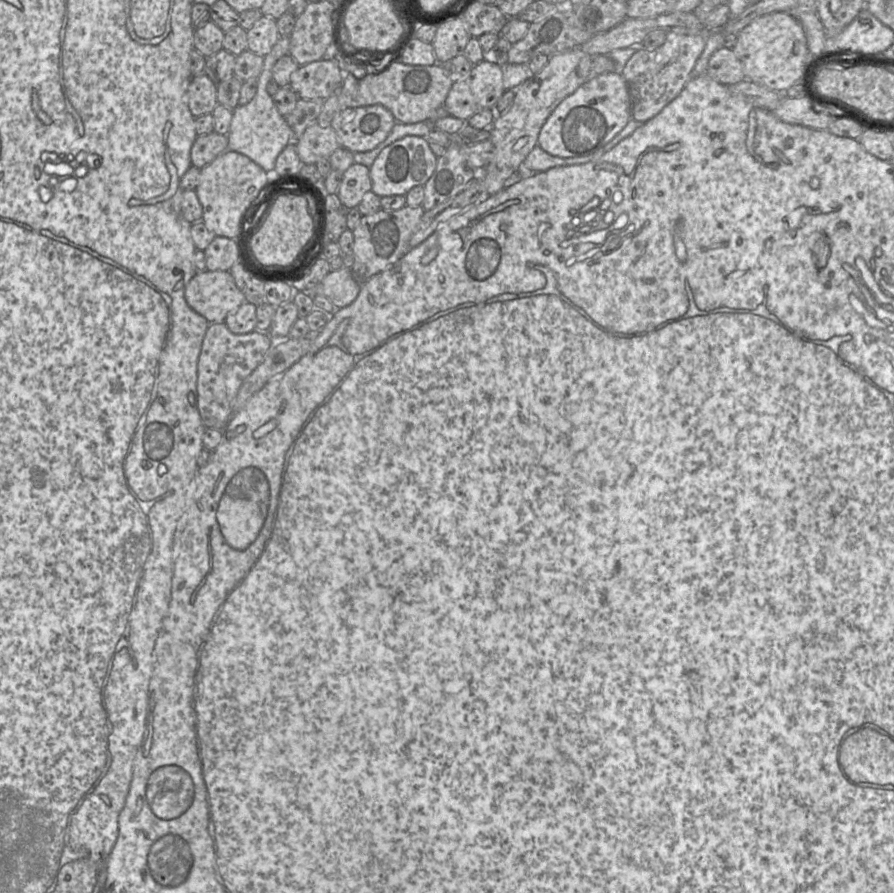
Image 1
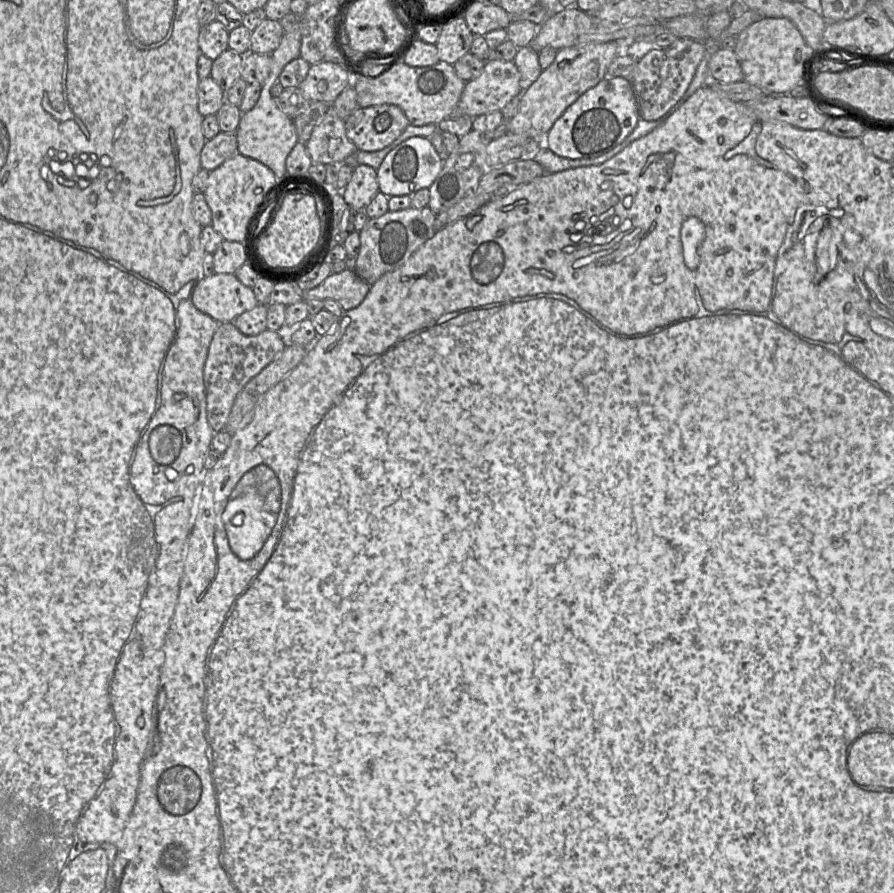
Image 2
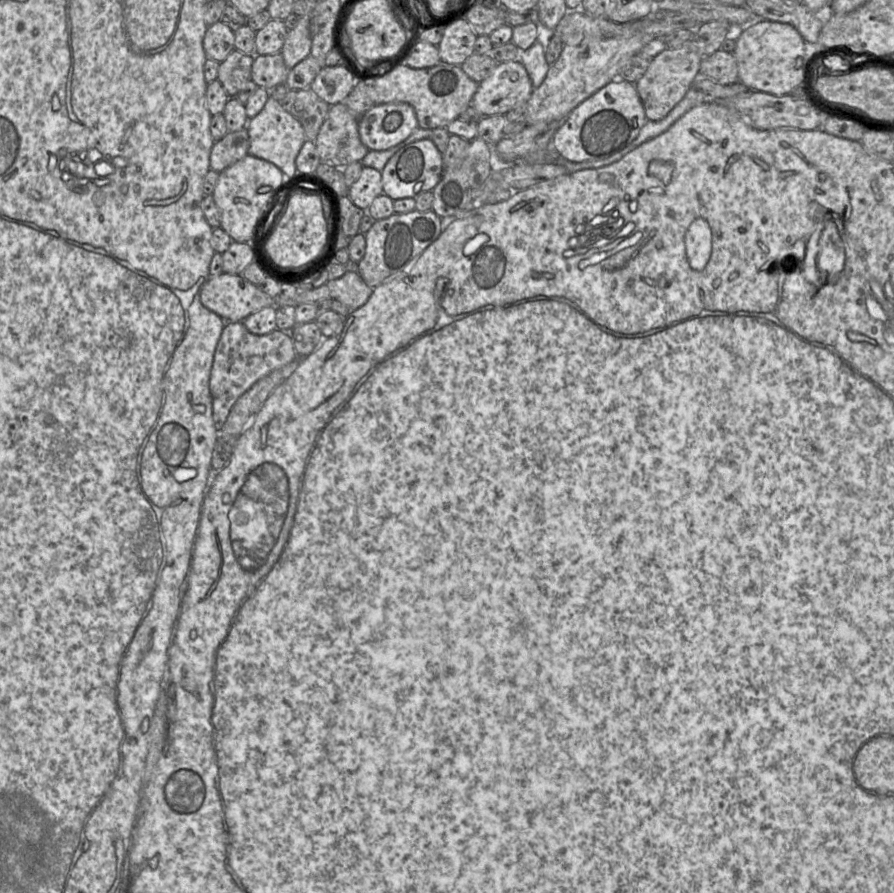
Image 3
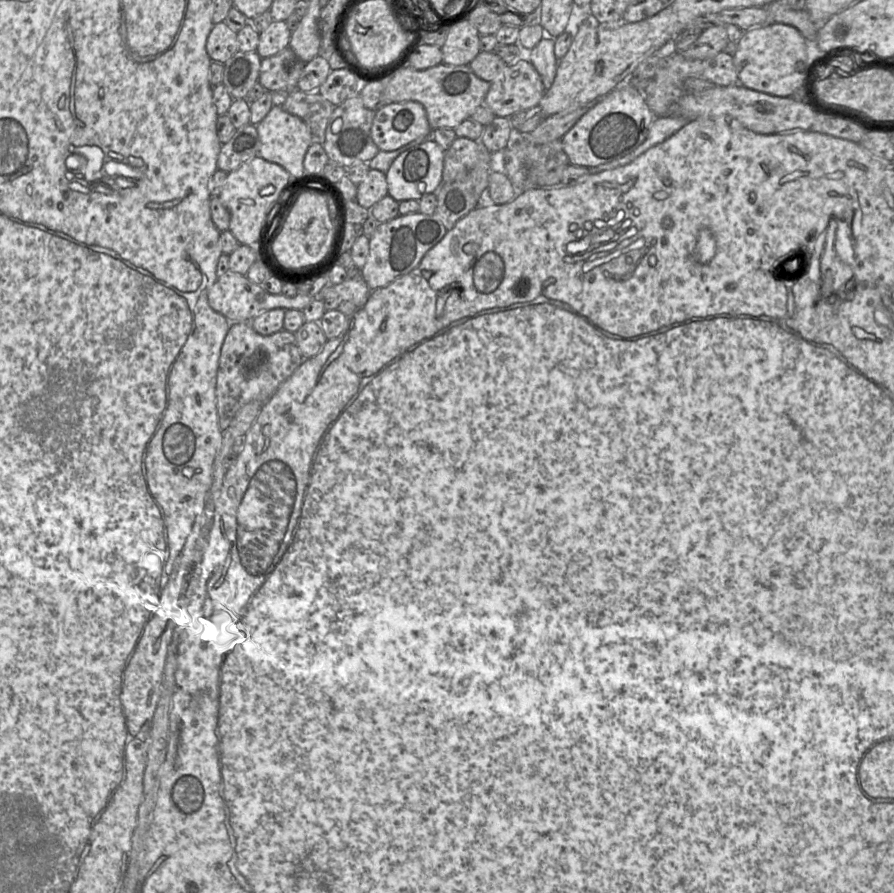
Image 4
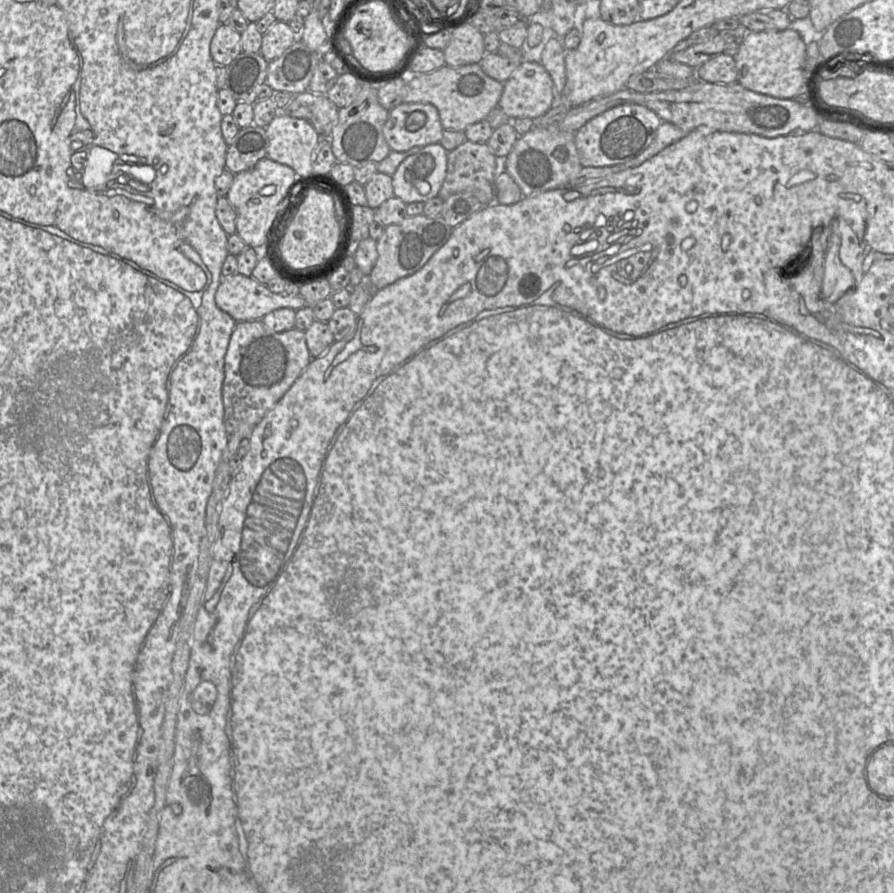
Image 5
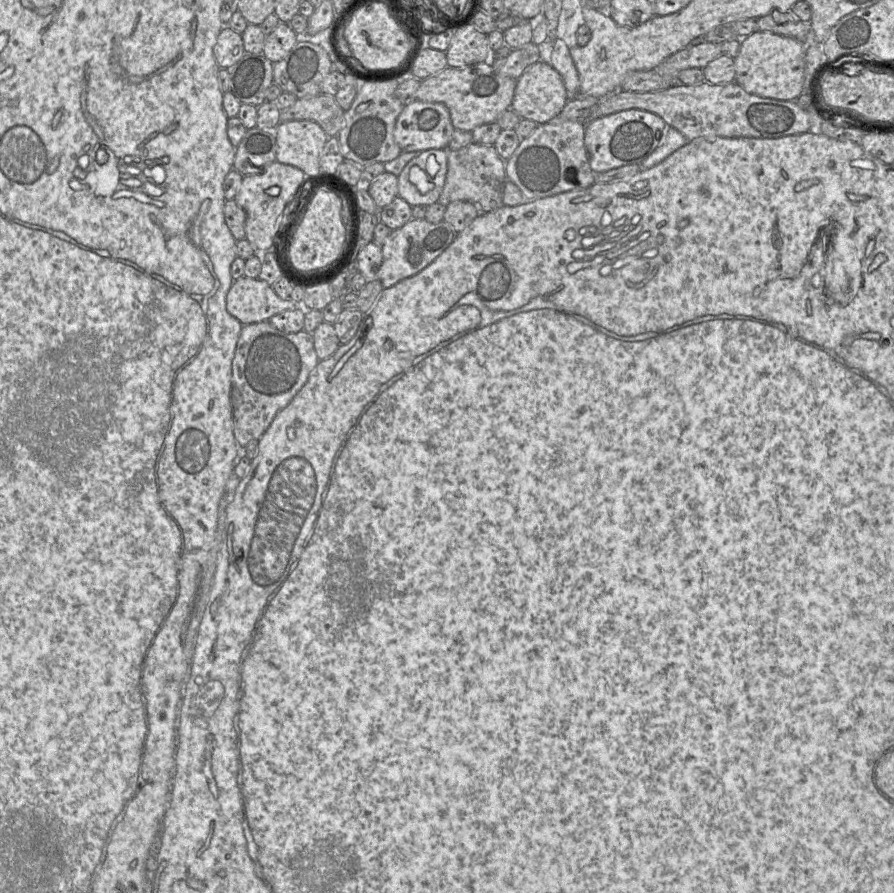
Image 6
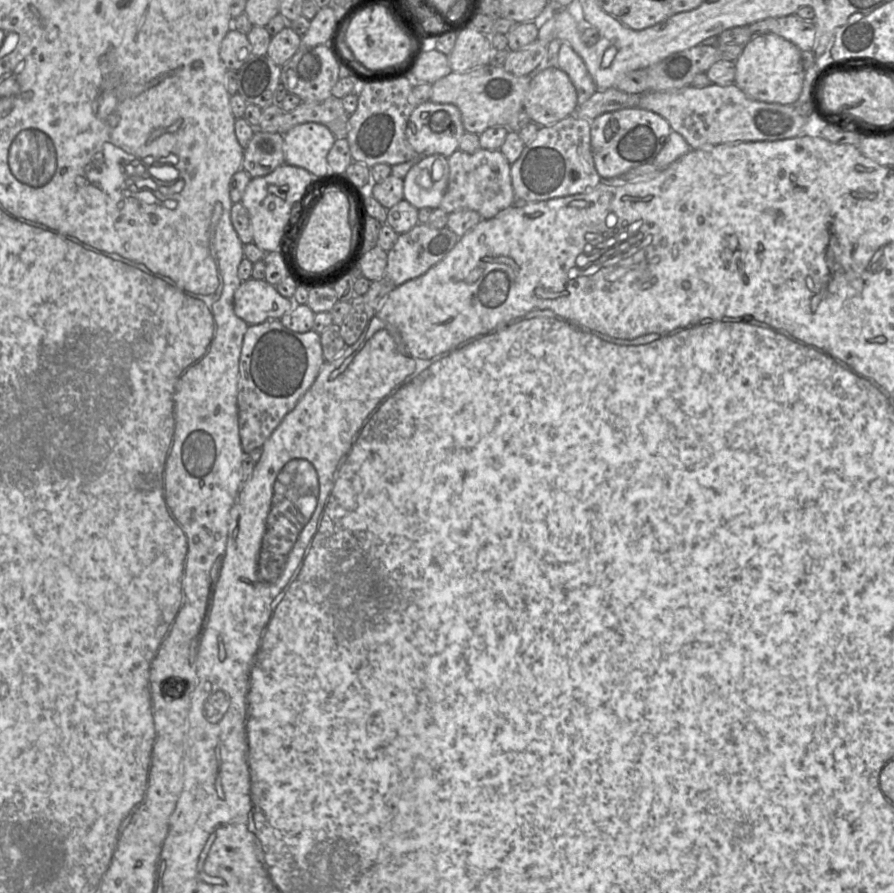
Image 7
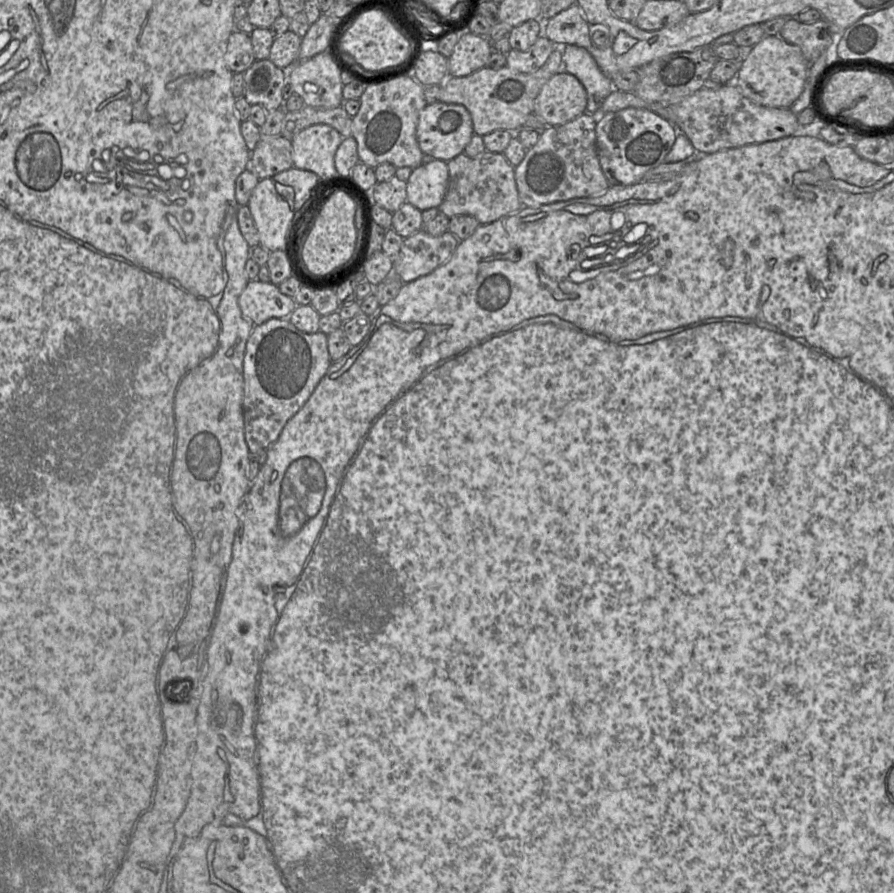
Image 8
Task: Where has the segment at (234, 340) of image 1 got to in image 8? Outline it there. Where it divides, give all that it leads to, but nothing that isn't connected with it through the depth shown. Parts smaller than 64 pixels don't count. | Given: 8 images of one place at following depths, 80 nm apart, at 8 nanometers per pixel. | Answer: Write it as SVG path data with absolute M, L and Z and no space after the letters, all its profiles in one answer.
M273 318L253 327L244 354L242 402L245 440L251 454L267 450L279 438L287 422L305 405L330 365L327 336L320 331L304 333L288 318Z

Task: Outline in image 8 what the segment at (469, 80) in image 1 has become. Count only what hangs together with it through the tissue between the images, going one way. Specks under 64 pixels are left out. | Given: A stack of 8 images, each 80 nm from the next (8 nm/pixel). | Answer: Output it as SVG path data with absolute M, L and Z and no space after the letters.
M567 72L553 75L534 100L533 114L542 118L546 125L562 125L584 113L589 113L586 90Z

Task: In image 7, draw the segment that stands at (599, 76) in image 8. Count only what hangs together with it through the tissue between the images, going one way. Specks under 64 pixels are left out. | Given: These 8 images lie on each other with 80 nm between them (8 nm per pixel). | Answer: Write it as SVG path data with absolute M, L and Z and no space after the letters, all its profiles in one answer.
M562 42L560 46L556 67L569 76L577 92L578 105L583 104L597 91L584 61L568 42Z

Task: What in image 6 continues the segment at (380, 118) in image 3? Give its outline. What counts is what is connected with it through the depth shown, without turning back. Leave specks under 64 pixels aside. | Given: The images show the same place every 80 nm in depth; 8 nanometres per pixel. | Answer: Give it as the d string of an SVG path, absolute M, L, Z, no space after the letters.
M414 100L405 105L399 114L394 140L402 153L447 150L454 130L444 104Z

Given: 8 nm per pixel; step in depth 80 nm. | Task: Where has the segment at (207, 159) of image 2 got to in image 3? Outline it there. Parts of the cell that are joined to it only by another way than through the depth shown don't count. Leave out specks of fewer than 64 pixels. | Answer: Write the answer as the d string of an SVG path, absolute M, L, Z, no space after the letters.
M245 128L228 132L213 144L210 169L218 173L249 154L249 134Z

